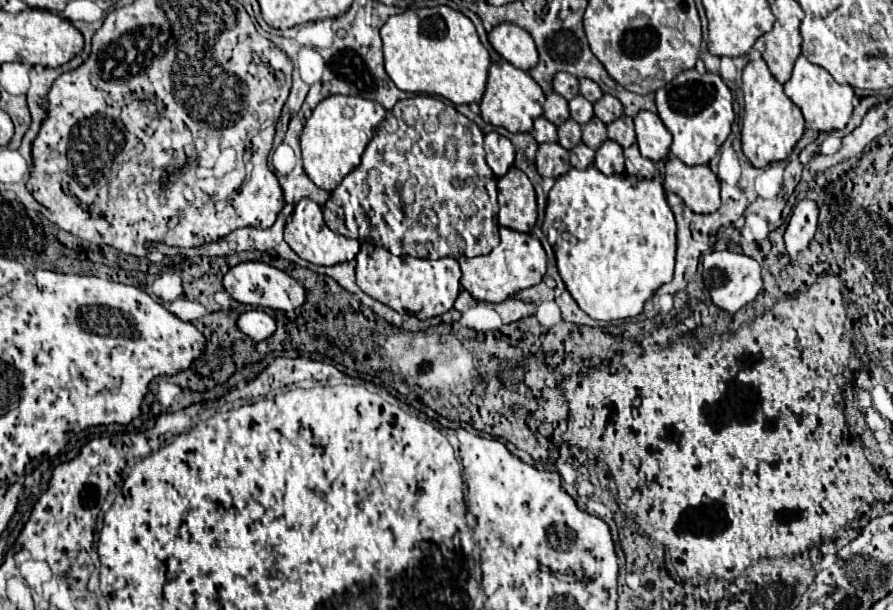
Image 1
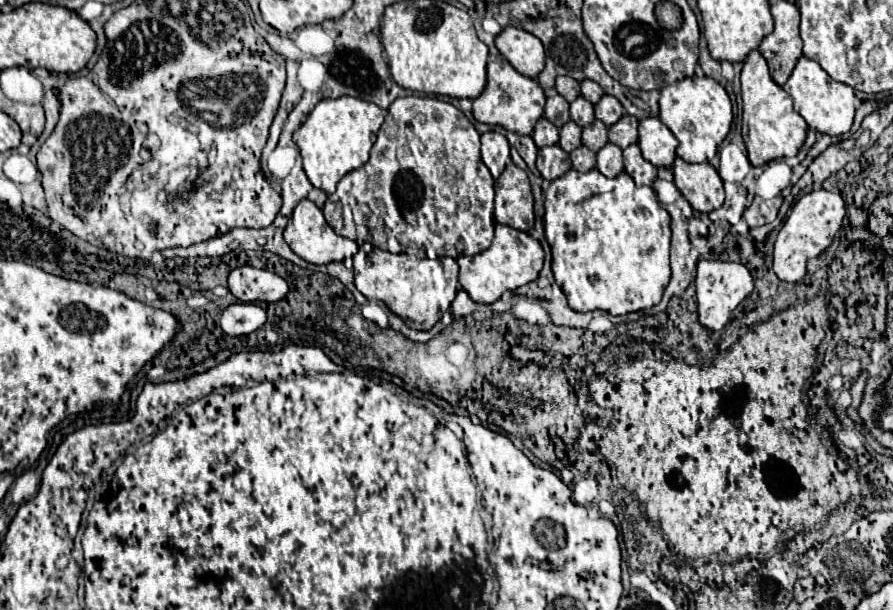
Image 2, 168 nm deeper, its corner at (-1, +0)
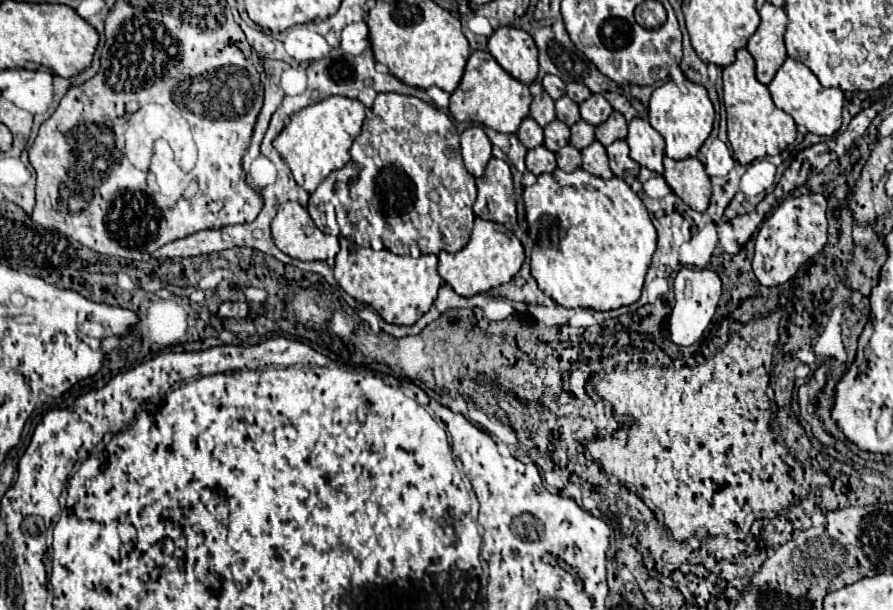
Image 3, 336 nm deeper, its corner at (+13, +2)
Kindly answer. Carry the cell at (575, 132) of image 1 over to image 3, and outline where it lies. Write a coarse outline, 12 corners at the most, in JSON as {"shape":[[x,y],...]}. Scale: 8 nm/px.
{"shape":[[560,120],[544,126],[544,146],[558,152],[570,140]]}

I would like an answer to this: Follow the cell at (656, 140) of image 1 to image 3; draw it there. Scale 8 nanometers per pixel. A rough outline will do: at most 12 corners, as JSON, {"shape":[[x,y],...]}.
{"shape":[[634,118],[626,144],[630,158],[662,174],[664,138],[648,120]]}

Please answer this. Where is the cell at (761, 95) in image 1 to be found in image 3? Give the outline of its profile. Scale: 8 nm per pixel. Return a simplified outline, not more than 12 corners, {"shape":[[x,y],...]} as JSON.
{"shape":[[746,48],[722,71],[728,140],[740,164],[796,138]]}

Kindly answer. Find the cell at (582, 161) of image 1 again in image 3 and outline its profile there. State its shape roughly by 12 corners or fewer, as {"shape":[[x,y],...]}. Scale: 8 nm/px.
{"shape":[[564,146],[556,152],[558,168],[574,172],[580,168],[580,150]]}

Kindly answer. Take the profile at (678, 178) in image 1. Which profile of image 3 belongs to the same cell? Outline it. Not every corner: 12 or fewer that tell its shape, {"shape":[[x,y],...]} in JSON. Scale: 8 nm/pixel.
{"shape":[[664,158],[664,180],[692,210],[706,210],[710,178],[698,158]]}

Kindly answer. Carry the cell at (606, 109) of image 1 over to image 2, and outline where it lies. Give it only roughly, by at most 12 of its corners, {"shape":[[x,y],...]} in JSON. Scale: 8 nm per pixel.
{"shape":[[602,96],[594,106],[596,118],[606,126],[624,116],[614,96]]}

